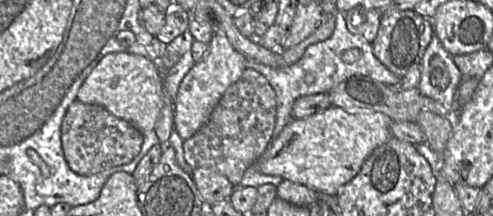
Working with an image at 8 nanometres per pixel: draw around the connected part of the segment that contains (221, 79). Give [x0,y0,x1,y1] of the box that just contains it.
[174,35,246,141]

